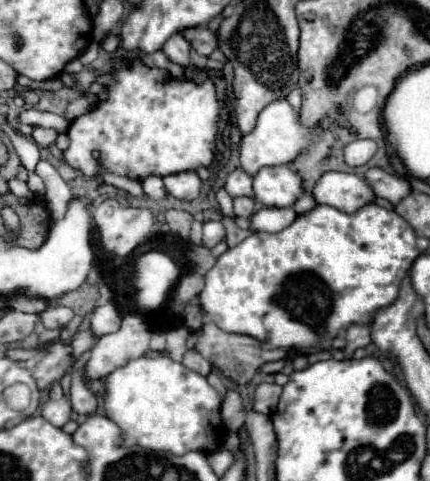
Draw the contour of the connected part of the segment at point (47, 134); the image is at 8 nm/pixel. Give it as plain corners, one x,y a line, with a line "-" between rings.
35,127
33,129
33,139
39,147
49,147
55,142
57,133
53,129
43,129
43,127

